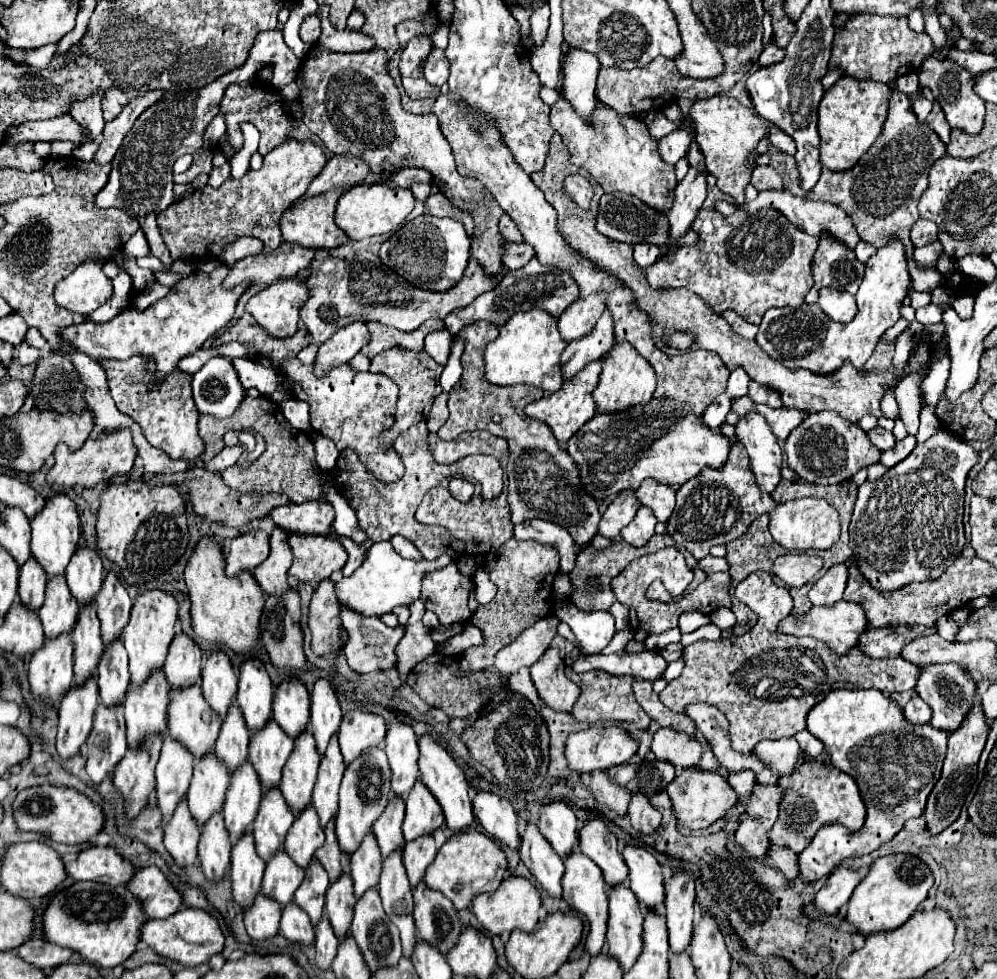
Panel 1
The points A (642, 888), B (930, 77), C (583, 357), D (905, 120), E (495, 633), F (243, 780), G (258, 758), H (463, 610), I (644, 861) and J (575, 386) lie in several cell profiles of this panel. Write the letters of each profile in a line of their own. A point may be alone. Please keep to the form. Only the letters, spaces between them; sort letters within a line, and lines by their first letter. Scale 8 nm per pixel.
A I
B
C
D
E
F
G
H
J

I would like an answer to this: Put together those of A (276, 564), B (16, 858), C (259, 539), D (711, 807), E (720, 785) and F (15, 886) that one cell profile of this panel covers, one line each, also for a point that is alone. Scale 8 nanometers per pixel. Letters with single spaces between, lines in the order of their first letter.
A
B F
C
D E

